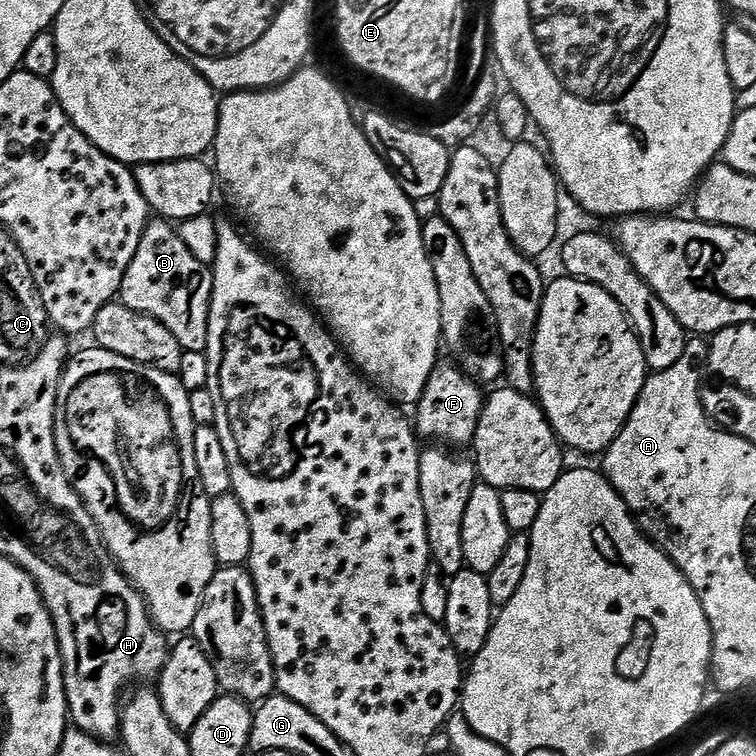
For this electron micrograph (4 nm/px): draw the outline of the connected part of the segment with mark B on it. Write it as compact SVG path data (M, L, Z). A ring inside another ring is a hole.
M163 218L149 219L146 230L142 234L142 242L138 242L138 254L134 254L134 262L130 262L130 270L126 270L126 278L122 278L118 300L119 303L125 304L130 310L138 310L142 314L146 314L150 318L162 322L162 326L166 326L166 330L170 330L170 334L174 334L174 338L178 338L180 347L185 352L196 351L207 353L208 319L210 318L210 302L212 301L212 269L209 265L198 262L198 258L194 258L194 254L190 254L190 246L186 246L186 242L182 242L179 231L169 221Z

